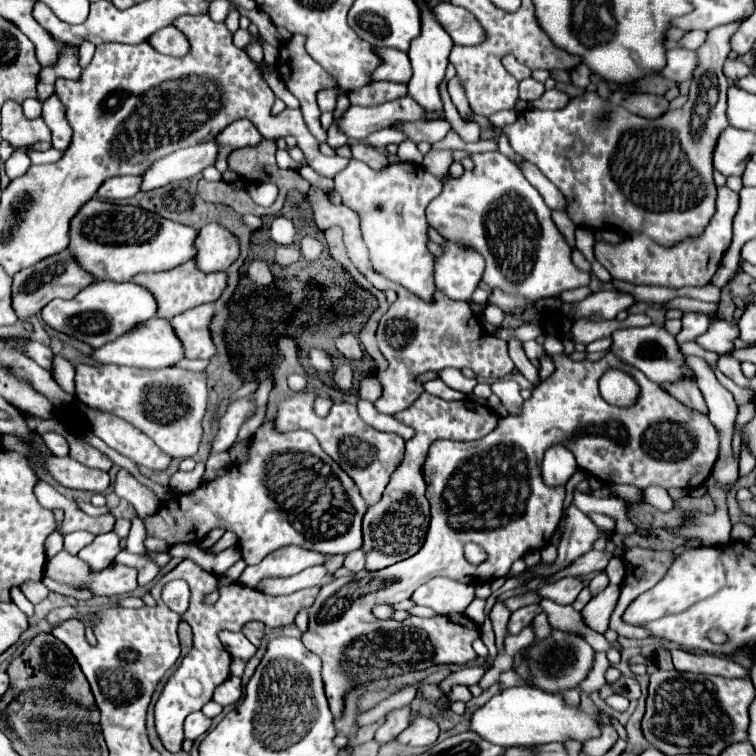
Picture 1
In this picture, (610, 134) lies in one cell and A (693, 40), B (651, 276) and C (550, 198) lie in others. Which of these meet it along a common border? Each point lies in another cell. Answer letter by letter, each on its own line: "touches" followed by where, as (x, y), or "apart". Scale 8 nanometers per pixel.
A: touches (704, 42)
B: touches (685, 239)
C: touches (548, 179)

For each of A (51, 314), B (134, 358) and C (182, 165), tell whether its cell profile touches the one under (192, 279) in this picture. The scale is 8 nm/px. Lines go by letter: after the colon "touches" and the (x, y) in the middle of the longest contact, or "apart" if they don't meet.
A: touches (151, 294)
B: touches (163, 318)
C: apart

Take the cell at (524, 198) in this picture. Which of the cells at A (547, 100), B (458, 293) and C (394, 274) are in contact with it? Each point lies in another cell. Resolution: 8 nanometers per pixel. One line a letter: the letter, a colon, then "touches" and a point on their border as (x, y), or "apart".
A: apart
B: touches (474, 251)
C: touches (432, 200)

